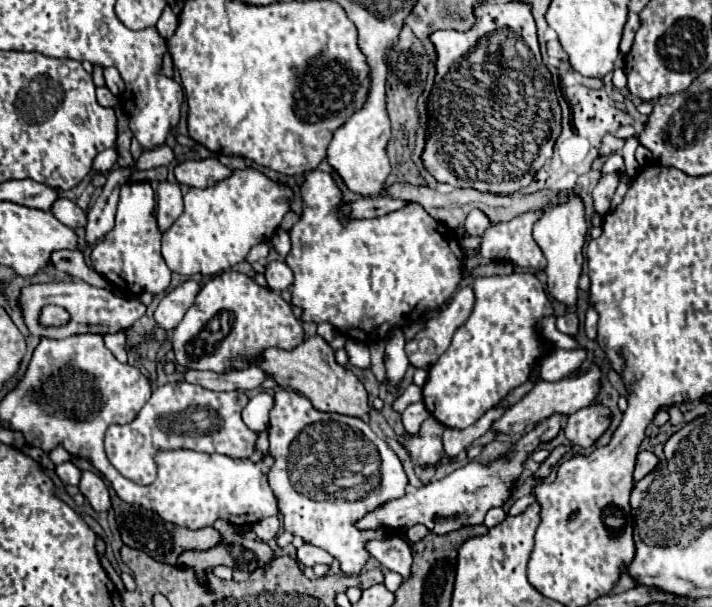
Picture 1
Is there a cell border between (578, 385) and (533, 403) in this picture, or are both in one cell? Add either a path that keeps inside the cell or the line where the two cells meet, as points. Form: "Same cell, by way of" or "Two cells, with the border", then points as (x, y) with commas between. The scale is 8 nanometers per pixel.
Same cell, by way of (558, 397)

